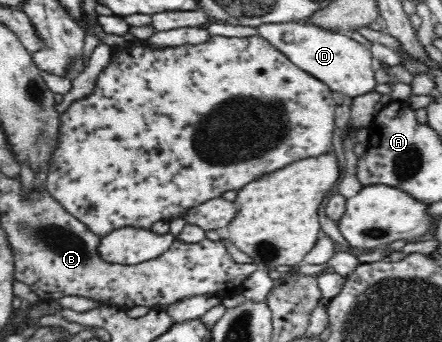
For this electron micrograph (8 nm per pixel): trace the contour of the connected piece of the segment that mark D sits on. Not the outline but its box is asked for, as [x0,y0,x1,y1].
[254,23,376,98]

